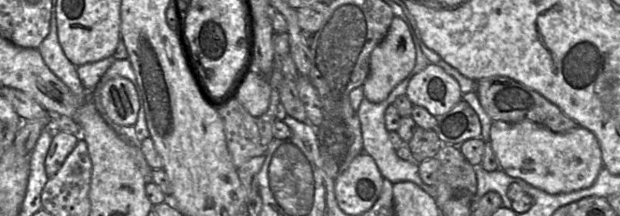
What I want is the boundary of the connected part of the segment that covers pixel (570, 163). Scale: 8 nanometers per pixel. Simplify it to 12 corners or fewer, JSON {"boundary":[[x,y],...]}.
{"boundary":[[493,121],[499,169],[549,194],[588,188],[598,139]]}

